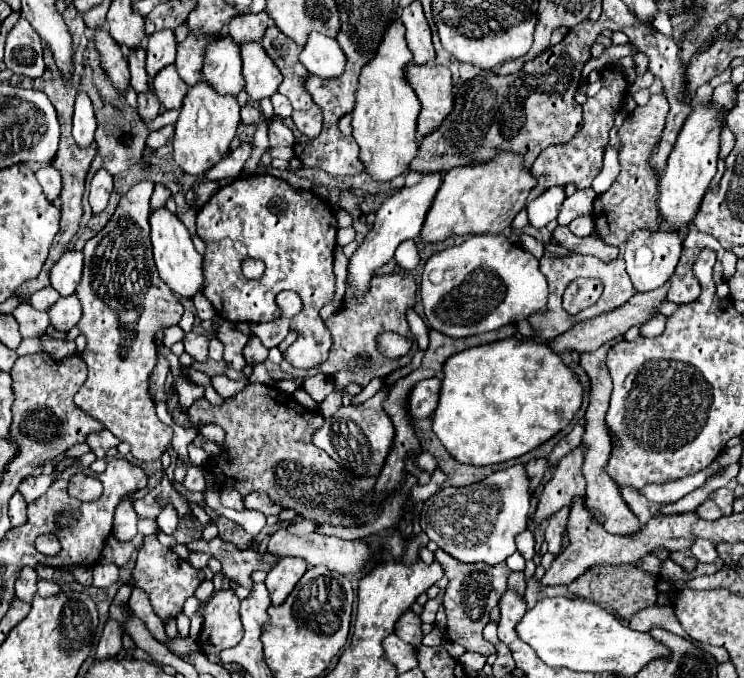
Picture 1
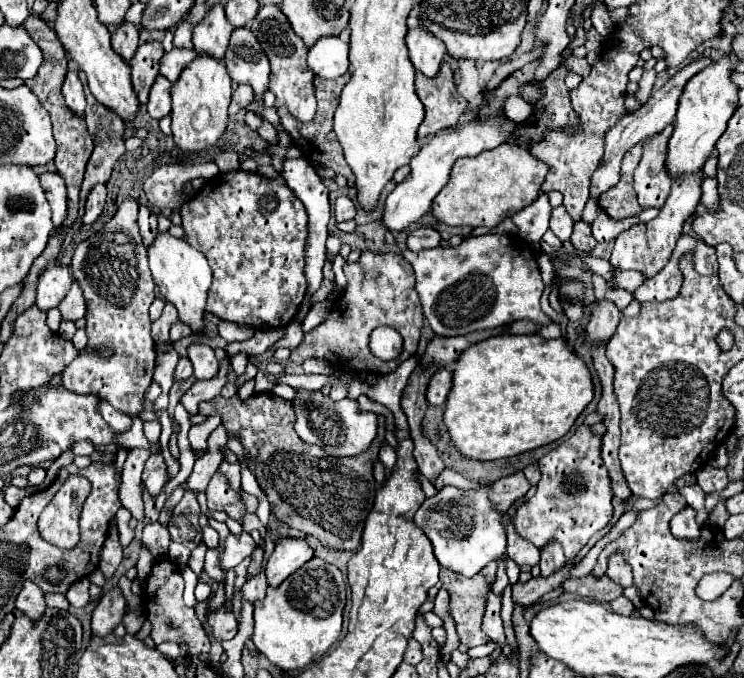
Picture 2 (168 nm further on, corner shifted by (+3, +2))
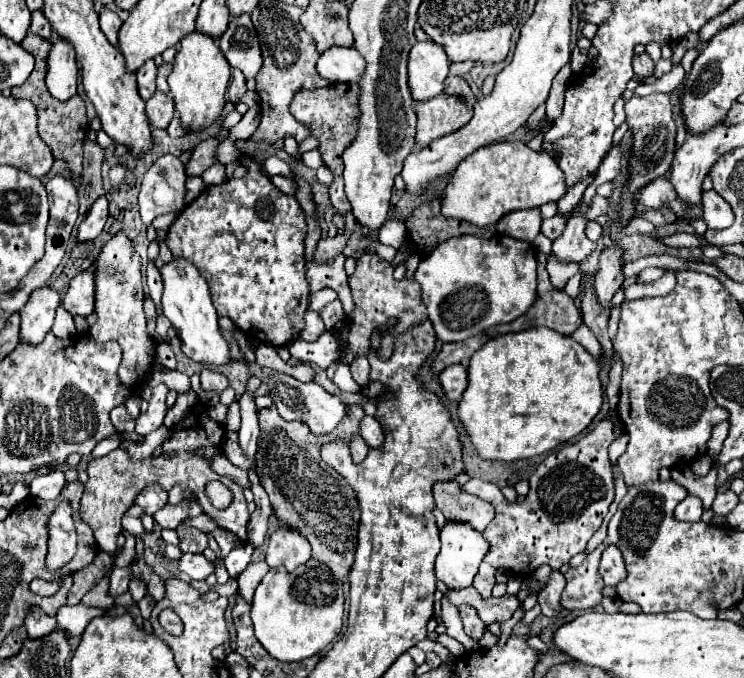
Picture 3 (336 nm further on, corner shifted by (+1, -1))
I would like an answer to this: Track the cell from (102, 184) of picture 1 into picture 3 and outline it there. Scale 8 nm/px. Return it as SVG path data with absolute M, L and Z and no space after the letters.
M102 195L94 201L94 205L90 207L86 219L80 223L80 229L78 229L78 239L80 241L88 241L88 239L96 239L98 233L102 231L104 223L106 223L106 217L108 217L108 199Z

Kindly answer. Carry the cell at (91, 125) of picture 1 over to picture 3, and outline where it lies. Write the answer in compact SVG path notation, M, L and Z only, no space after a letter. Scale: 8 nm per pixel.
M56 39L52 45L52 51L48 55L48 73L46 73L46 85L52 97L58 101L68 101L76 95L78 87L78 65L70 43L64 43L62 39Z

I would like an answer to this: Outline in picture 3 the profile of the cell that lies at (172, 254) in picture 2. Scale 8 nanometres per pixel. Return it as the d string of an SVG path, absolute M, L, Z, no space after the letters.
M178 257L178 259L170 259L168 263L164 263L160 269L160 275L162 275L162 283L164 283L162 311L170 319L172 327L178 331L178 337L182 341L182 351L198 363L222 365L222 363L230 361L228 343L220 335L220 329L218 329L218 315L212 305L210 287L204 281L200 269L192 267L192 263L188 259Z

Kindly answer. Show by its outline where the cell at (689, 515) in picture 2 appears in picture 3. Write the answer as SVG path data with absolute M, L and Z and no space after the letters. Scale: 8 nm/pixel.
M688 495L688 497L674 509L674 519L676 519L676 521L694 523L694 521L700 521L702 515L704 515L702 499L700 499L700 497L694 497L694 495Z

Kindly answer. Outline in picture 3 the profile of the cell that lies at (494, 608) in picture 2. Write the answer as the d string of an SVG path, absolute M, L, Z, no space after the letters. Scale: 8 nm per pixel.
M482 563L478 575L474 577L474 587L476 587L476 591L482 595L482 599L490 599L490 597L492 597L492 587L496 585L494 573L496 573L496 569L494 569L492 565Z

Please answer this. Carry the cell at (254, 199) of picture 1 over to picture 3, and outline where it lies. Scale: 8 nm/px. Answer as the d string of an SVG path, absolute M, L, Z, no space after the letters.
M254 161L246 163L248 175L242 179L224 179L220 185L206 187L196 201L192 201L168 229L168 247L174 257L186 257L204 275L210 285L212 303L218 315L230 317L234 325L250 337L266 345L286 345L300 337L304 327L304 311L308 309L310 287L306 281L306 215L294 195L278 191Z

